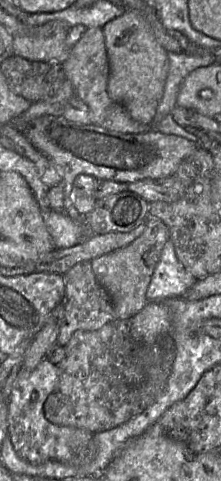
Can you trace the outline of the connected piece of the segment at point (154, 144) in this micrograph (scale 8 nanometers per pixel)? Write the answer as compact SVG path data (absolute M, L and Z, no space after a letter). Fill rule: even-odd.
M44 115L33 119L22 131L26 139L43 153L62 172L65 212L76 218L72 192L76 178L81 174L98 180L130 183L145 178L173 176L181 162L200 145L184 137L148 130L137 134L120 133L94 124L78 124L63 116Z

